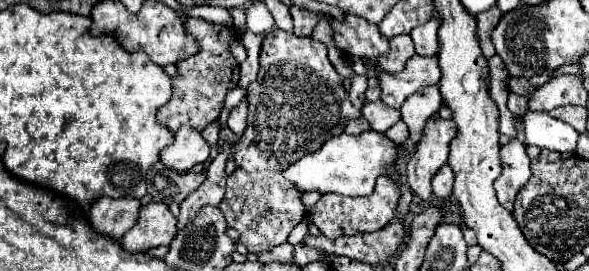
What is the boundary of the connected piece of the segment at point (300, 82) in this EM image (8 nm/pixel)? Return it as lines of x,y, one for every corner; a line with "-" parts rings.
277,28
265,34
263,38
261,56
259,56
259,74
257,74
257,80
249,84
247,102
249,102
247,128
233,146
235,172
227,178
227,190
225,190
225,198
219,204
219,210
223,212
227,226
239,232
241,242
247,246
247,250
253,254
259,254
287,242
289,232
307,214
307,208
301,200
303,192
297,190
297,186
293,186
293,182
289,182
283,176
285,166
291,166
305,154
319,150
329,138
341,134
349,120
359,118
361,112
353,108
343,88
343,78
331,66
327,58
327,46
319,40
301,38
301,36
295,36
293,32
285,32

